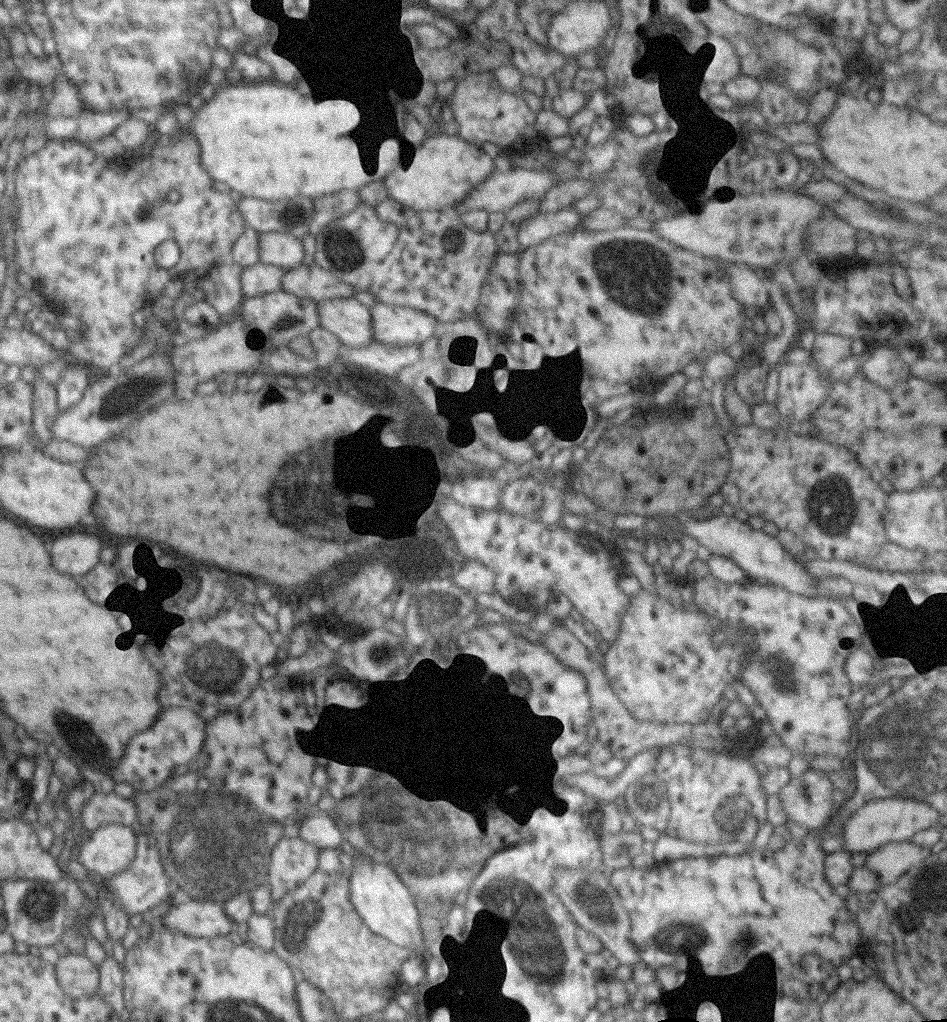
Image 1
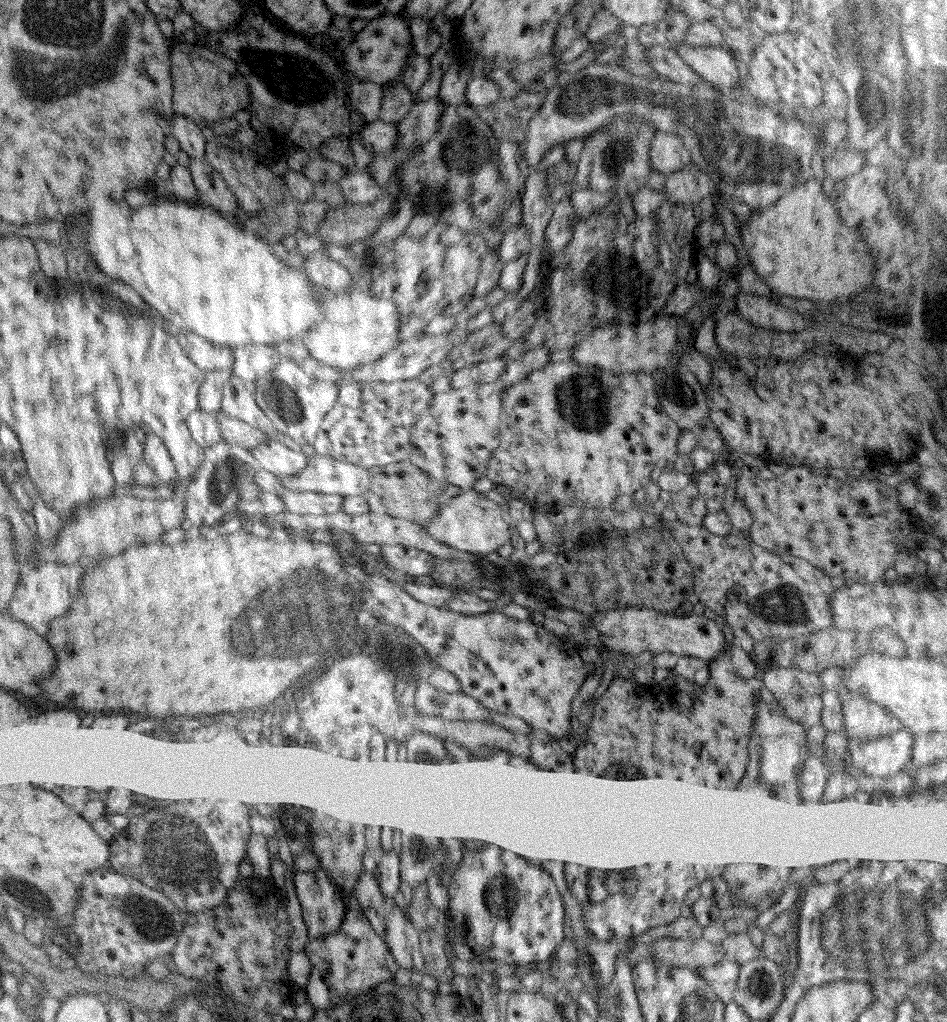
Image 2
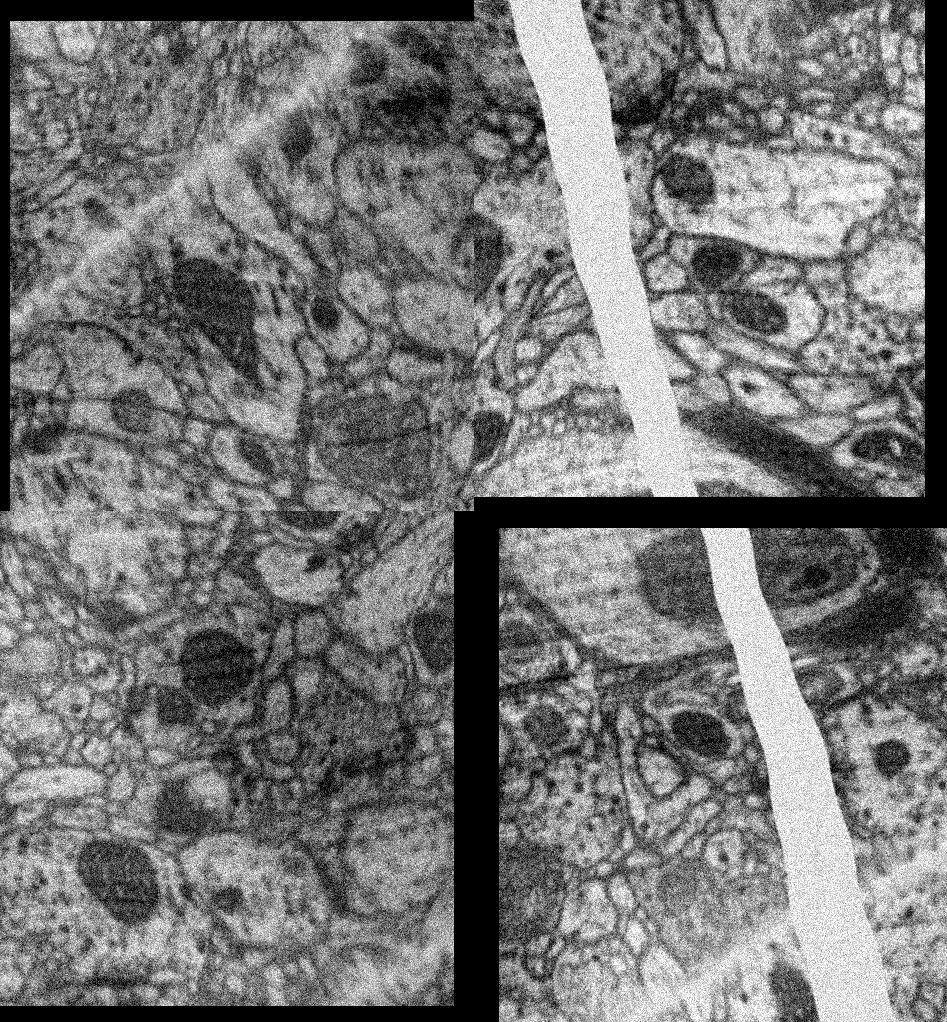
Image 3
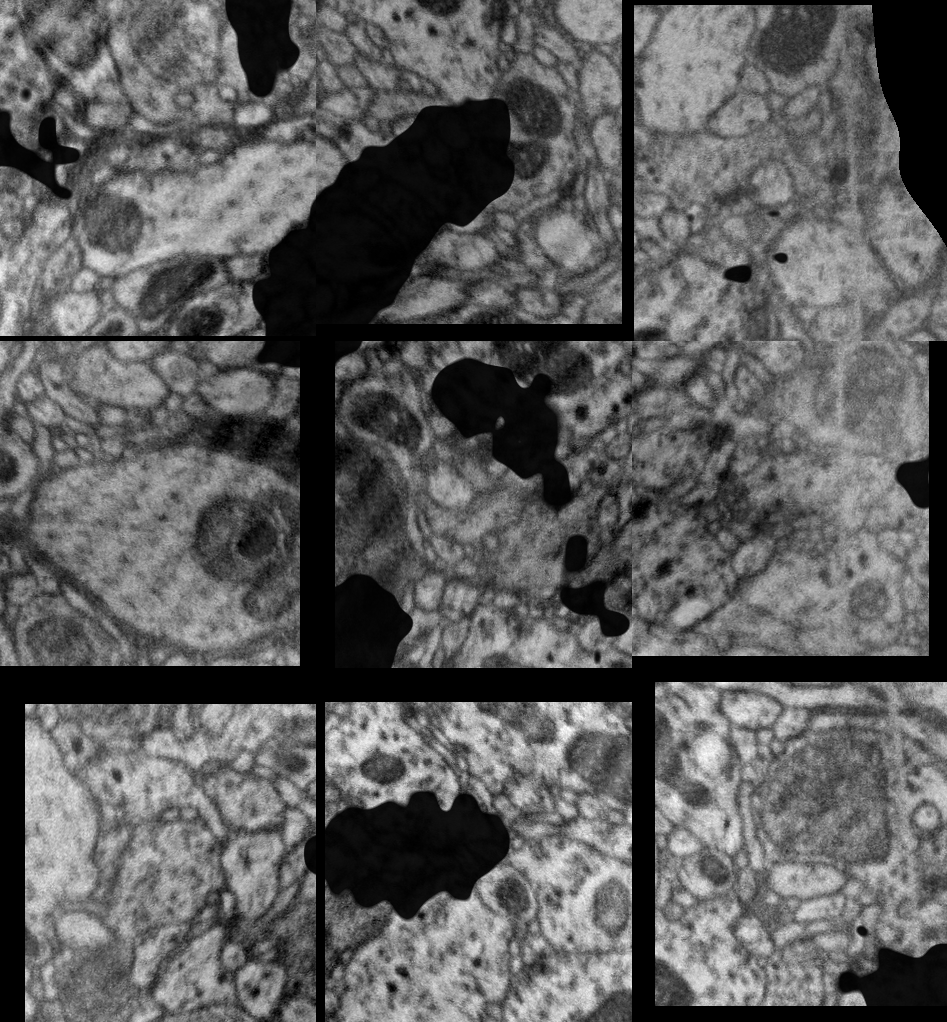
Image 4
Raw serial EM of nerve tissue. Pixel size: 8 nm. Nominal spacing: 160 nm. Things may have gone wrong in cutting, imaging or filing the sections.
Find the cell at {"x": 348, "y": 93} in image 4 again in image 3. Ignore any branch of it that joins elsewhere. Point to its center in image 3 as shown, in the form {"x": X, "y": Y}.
{"x": 897, "y": 118}

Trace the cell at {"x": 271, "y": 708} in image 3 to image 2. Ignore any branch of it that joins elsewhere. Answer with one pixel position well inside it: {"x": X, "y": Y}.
{"x": 666, "y": 153}

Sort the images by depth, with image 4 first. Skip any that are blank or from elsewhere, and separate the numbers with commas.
4, 3, 1, 2

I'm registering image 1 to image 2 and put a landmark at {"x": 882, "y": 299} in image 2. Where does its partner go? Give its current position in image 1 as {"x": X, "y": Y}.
{"x": 946, "y": 184}

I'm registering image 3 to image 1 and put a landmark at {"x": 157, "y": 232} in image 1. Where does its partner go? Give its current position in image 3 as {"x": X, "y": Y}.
{"x": 505, "y": 261}

